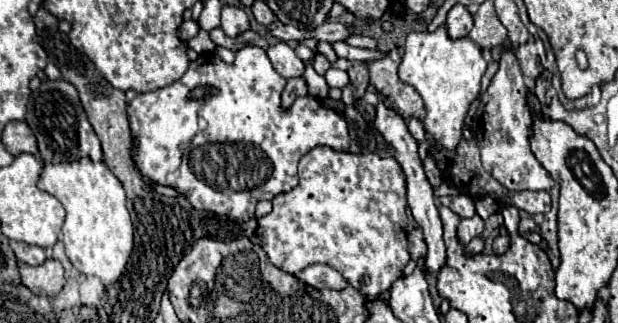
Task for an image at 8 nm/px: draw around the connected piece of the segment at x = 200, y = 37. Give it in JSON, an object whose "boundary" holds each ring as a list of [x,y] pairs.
{"boundary":[[[200,29],[200,33],[194,39],[188,41],[188,47],[194,49],[196,53],[210,53],[210,51],[214,51],[214,43],[212,43],[210,35],[204,29]]]}

